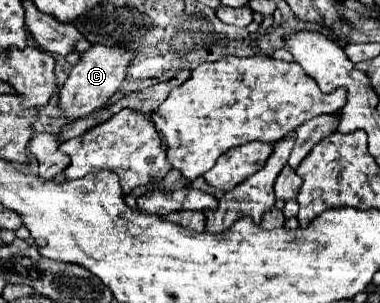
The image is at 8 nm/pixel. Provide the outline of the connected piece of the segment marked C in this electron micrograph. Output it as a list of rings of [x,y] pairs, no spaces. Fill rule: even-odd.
[[[101,43],[91,45],[87,51],[81,53],[79,63],[71,69],[67,81],[61,89],[61,95],[59,95],[61,109],[73,117],[89,115],[89,113],[101,109],[109,101],[109,97],[119,89],[119,85],[123,83],[133,59],[135,59],[135,53],[123,51],[123,47],[103,47]]]

